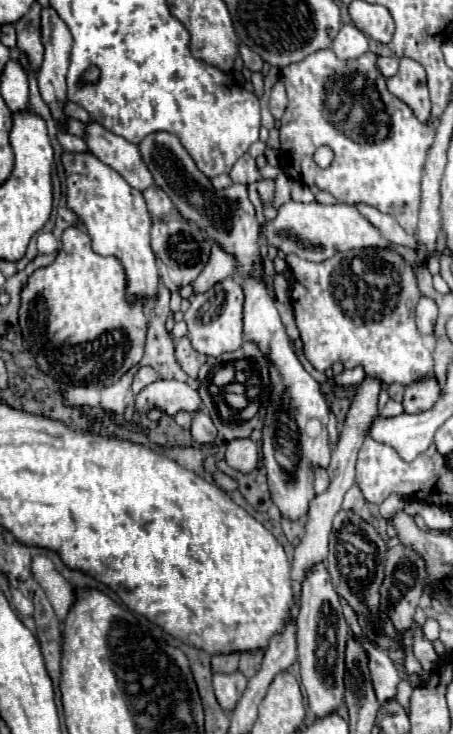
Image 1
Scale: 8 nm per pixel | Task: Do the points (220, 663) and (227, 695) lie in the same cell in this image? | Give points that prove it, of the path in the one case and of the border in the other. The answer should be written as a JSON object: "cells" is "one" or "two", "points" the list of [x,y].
{"cells":"two","points":[[213,674],[230,674],[234,673],[234,671],[239,670]]}

